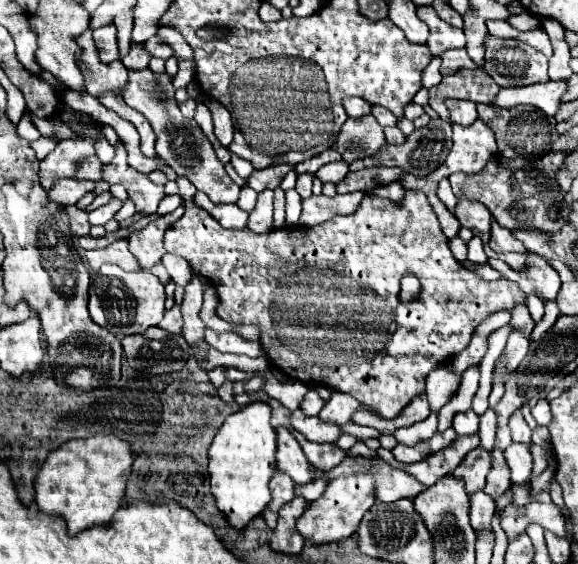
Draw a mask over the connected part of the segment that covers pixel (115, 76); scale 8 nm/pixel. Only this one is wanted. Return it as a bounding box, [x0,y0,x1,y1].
[76,29,128,97]

